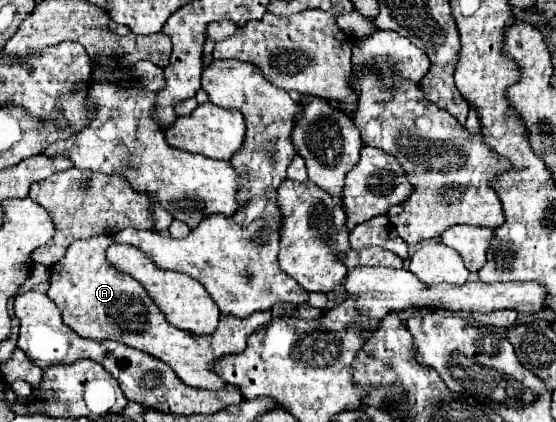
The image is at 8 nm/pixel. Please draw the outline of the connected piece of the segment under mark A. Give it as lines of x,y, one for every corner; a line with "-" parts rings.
92,237
92,239
80,239
74,241
68,251
66,257
62,261
58,261
56,265
50,267
50,289
48,289
48,297
56,303
56,307
62,313
62,321
80,337
84,339
96,339
96,341
104,341
104,339
116,339
128,347
140,349
160,361
164,361
186,385
194,387
194,389
224,389
226,383
210,369
212,361
228,355
228,353
240,353
246,347
246,339
250,337
250,333
258,331
260,327
264,327
272,315
270,313
254,313
252,317
240,319
240,317
232,317
232,315
220,315
220,323
218,329
212,335
192,335
188,331
180,331
174,325
170,325
162,311
156,307
156,303
150,299
150,295
144,291
144,287
132,279
130,275
124,275
122,271
114,269
108,259
106,259
106,249
112,245
112,237

